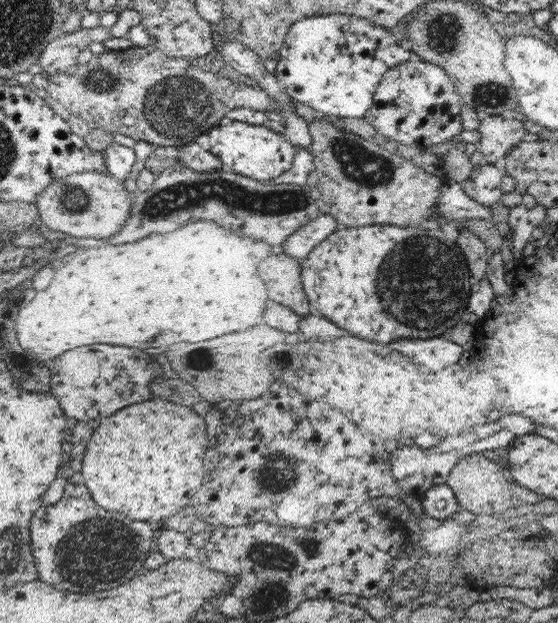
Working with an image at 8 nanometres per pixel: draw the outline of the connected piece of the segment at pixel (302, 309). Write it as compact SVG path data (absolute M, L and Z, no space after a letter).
M275 255L261 263L259 271L273 301L291 307L299 315L309 313L309 301L301 287L301 267L293 257Z

